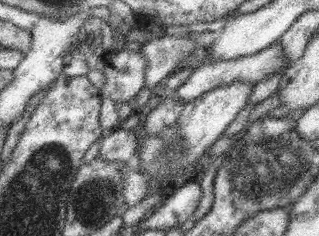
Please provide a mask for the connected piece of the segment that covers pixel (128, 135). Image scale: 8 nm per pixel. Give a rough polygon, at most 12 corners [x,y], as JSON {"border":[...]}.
{"border":[[118,128],[101,138],[96,156],[123,164],[135,153],[134,130]]}

